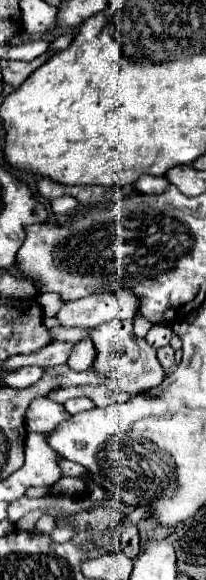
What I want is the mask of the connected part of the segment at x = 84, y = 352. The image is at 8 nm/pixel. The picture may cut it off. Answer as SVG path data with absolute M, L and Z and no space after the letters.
M80 340L68 358L68 366L72 370L88 370L92 368L92 360L96 360L96 348L92 340Z

